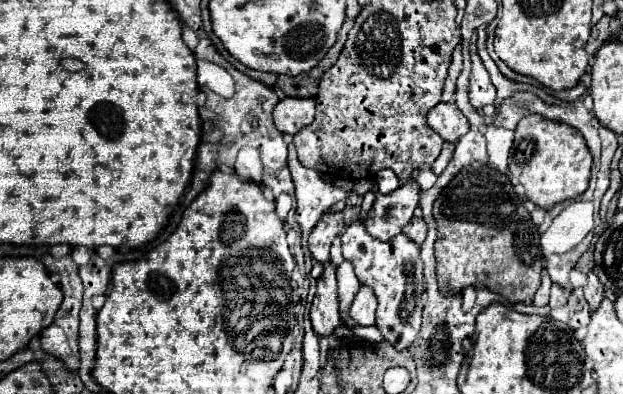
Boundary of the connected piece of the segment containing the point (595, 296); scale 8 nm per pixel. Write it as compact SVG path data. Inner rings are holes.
M589 272L587 276L589 276L589 280L587 280L587 286L583 288L583 292L585 292L585 300L589 302L589 308L595 310L595 308L599 308L601 300L605 298L605 288L599 282L599 278L597 278L595 272Z

